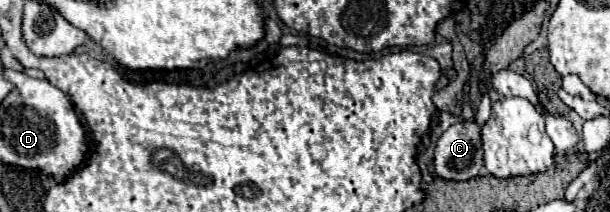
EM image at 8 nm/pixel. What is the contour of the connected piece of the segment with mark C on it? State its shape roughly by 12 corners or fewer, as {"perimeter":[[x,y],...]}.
{"perimeter":[[476,120],[452,124],[436,142],[434,174],[444,180],[476,178],[484,166],[480,126]]}

